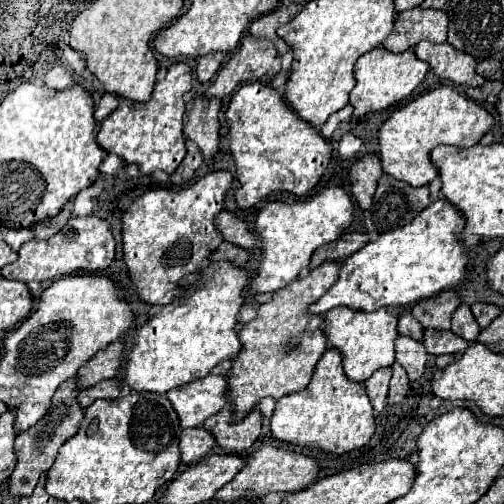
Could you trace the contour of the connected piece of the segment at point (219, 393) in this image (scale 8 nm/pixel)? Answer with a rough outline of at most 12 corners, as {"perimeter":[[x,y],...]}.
{"perimeter":[[208,374],[172,388],[182,428],[226,406],[226,376]]}

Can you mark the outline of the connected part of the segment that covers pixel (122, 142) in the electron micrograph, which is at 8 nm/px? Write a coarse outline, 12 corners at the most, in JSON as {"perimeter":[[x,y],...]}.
{"perimeter":[[170,66],[148,102],[120,100],[100,148],[142,174],[186,156],[190,66]]}

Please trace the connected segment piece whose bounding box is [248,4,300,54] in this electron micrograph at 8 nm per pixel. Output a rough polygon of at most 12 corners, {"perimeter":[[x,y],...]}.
{"perimeter":[[298,4],[280,6],[256,18],[248,32],[268,38],[280,54],[288,44],[276,36],[276,28],[286,24],[300,10]]}

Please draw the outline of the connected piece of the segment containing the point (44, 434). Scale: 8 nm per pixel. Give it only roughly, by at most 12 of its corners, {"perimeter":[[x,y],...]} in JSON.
{"perimeter":[[74,378],[14,442],[10,496],[30,496],[84,410]]}

